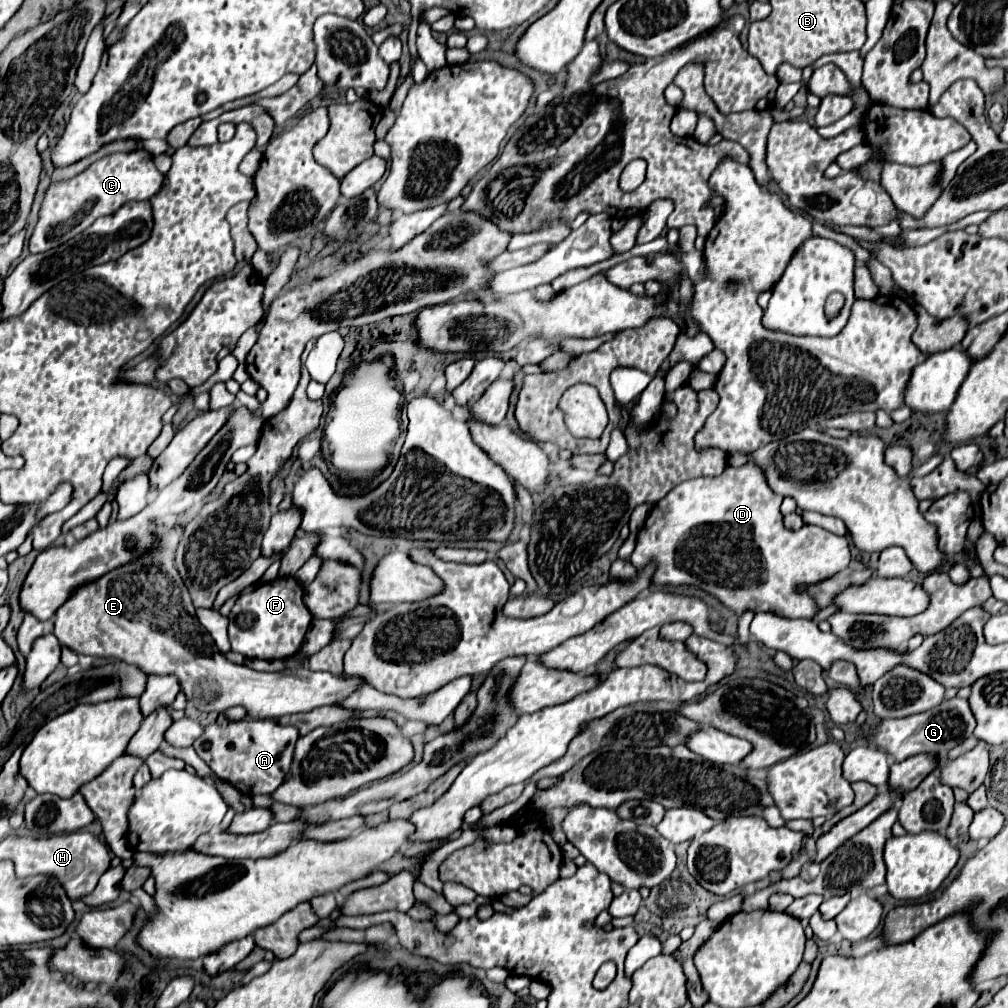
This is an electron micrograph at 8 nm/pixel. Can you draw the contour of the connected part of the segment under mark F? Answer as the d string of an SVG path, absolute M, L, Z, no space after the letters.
M276 578L272 582L256 586L244 596L238 596L236 604L232 606L228 626L232 650L250 660L282 660L294 656L312 622L312 614L304 606L302 596L304 588L296 578Z

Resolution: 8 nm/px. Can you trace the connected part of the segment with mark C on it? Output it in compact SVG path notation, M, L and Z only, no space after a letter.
M146 148L108 154L96 160L94 164L90 164L78 176L70 180L52 182L44 194L44 200L40 206L40 218L30 238L28 250L32 254L38 254L68 242L70 238L80 234L84 228L92 226L94 220L116 212L126 202L150 200L160 190L162 182L164 182L164 174L160 174L160 170L154 166L154 158Z

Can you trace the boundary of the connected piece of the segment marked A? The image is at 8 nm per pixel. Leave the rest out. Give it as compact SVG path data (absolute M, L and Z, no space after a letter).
M244 718L240 722L230 722L226 728L216 724L206 726L204 734L194 742L194 750L214 774L232 782L242 794L254 796L270 794L284 782L298 738L300 732L294 726L280 726L276 720Z

